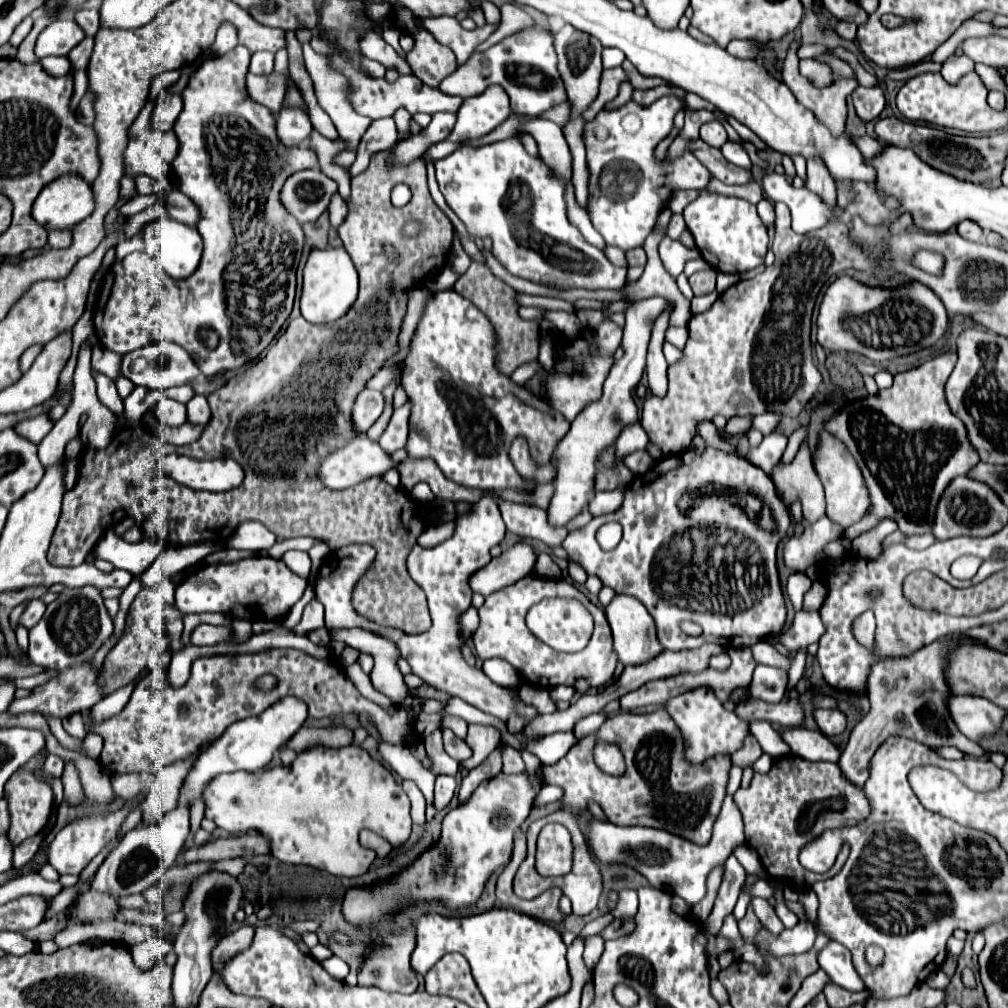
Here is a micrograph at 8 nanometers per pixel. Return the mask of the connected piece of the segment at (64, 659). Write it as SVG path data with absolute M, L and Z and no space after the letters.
M78 587L66 589L46 607L44 617L30 629L30 647L28 657L34 665L44 669L64 671L72 665L80 665L94 657L94 653L102 647L102 643L112 635L114 625L104 607L102 595L96 587Z

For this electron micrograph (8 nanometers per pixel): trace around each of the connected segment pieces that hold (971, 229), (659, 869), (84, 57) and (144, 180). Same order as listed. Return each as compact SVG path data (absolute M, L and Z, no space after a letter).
M962 221L958 225L958 233L964 239L968 239L968 241L976 241L976 243L982 243L984 241L984 231L976 223L972 223L972 221Z
M732 797L724 799L722 811L714 823L712 839L708 845L694 845L672 833L650 827L618 827L592 819L588 825L588 843L600 863L626 863L640 871L652 887L666 889L682 897L688 905L696 905L706 897L706 879L712 869L722 867L732 851L744 845L744 825Z
M86 37L86 39L84 39L76 49L72 49L72 53L68 55L70 65L72 65L72 69L70 69L72 75L74 75L76 71L80 71L80 69L86 69L88 59L90 59L90 53L92 53L92 37Z
M138 175L136 177L136 191L138 191L138 195L150 195L150 193L154 193L152 179L146 177L146 175Z

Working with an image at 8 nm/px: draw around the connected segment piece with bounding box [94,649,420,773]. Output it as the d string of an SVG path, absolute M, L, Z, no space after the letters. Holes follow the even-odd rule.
M264 649L264 651L248 653L248 655L200 657L192 663L192 675L184 687L180 689L164 687L162 691L154 691L154 693L156 693L154 699L130 699L128 705L118 715L94 727L94 731L104 737L104 749L100 753L100 763L108 771L112 773L134 773L134 771L156 773L176 761L196 755L204 745L210 745L212 741L216 741L224 733L224 729L232 725L234 721L240 721L240 719L246 719L246 717L252 717L264 711L266 707L260 709L262 699L266 699L268 705L274 705L288 695L294 695L300 701L304 701L308 705L308 715L314 719L332 717L332 715L348 715L354 711L366 711L372 721L372 727L380 733L382 741L386 743L412 745L420 739L416 731L416 719L412 715L408 715L404 709L398 707L394 711L394 717L390 717L390 713L384 707L362 697L356 685L350 681L350 677L336 663L332 663L330 659L314 659L312 655L300 649ZM264 673L272 673L278 677L278 687L270 693L260 693L252 689L252 681Z

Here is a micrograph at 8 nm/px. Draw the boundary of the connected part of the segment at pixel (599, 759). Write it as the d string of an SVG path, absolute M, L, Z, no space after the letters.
M596 739L592 753L594 753L594 763L598 765L598 769L602 769L608 775L618 775L618 777L624 775L626 761L624 761L622 749L618 745Z

